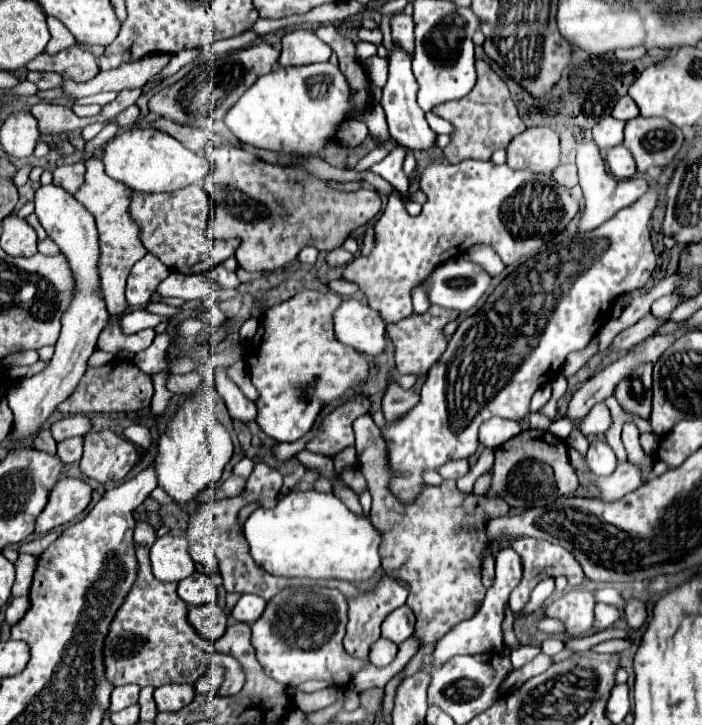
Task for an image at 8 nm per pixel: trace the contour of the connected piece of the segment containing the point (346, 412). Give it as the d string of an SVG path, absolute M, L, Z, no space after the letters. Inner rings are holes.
M355 395L347 403L335 407L321 421L321 425L319 425L321 433L317 437L313 437L305 445L305 449L327 455L327 457L335 457L343 449L353 447L355 439L353 439L353 427L351 425L359 415L369 413L369 409L371 409L371 401L367 395Z

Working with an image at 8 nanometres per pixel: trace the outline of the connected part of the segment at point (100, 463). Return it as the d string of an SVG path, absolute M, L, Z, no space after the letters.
M111 429L93 431L83 437L83 455L79 469L99 483L119 483L137 463L139 453L131 441Z

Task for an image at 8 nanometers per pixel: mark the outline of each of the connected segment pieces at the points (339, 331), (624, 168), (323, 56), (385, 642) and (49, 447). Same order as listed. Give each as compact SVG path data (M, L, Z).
M347 299L335 311L335 335L359 353L377 357L387 349L385 323L377 311L355 299Z
M617 145L607 151L607 163L609 163L611 173L619 179L629 179L637 173L635 159L633 159L631 151L627 151L623 145Z
M295 29L285 33L283 49L279 57L281 67L299 67L307 63L329 61L331 47L327 47L313 31Z
M379 637L373 645L371 645L371 651L369 651L369 661L375 665L375 667L385 667L389 665L397 655L397 645L391 643L389 639L383 639Z
M43 427L43 429L35 435L35 439L33 439L33 447L35 447L37 451L55 453L57 443L55 443L55 439L53 439L53 435L51 435L51 431L49 431L47 427Z

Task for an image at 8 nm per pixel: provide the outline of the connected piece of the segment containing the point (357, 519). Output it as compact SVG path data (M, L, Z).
M293 491L279 499L275 509L255 509L243 525L251 555L259 567L283 577L335 577L363 581L381 567L377 553L381 535L367 515L355 515L333 493Z

